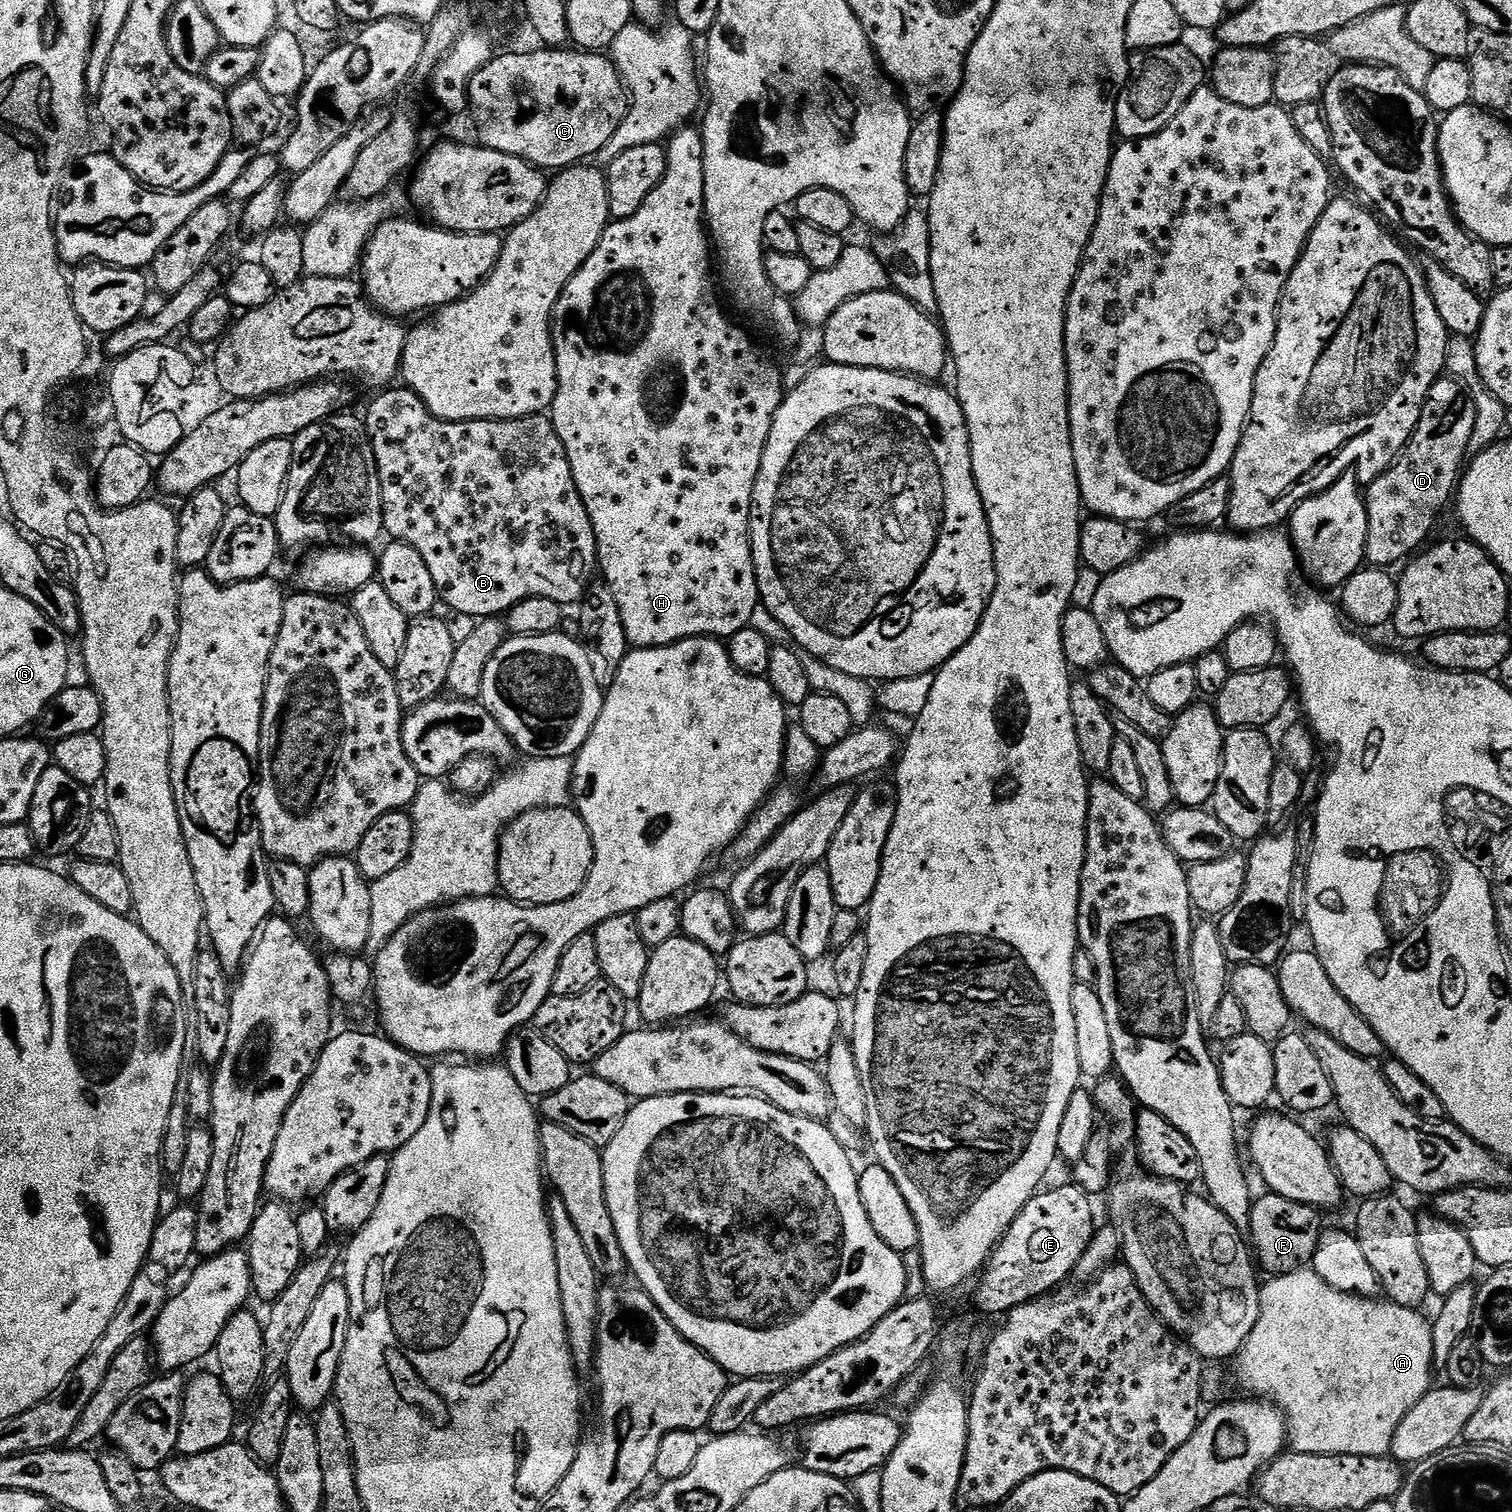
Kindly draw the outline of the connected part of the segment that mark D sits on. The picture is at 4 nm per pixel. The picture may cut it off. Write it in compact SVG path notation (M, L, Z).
M1441 378L1434 382L1434 386L1430 386L1430 394L1422 410L1422 418L1418 418L1418 426L1414 430L1412 439L1404 447L1396 463L1367 485L1364 505L1368 515L1368 529L1364 558L1369 565L1388 570L1393 567L1391 564L1398 563L1399 565L1407 561L1417 550L1425 547L1424 539L1431 534L1436 519L1444 512L1444 507L1447 504L1449 507L1459 485L1462 469L1469 455L1470 434L1474 434L1475 413L1474 398L1470 398L1470 394L1465 390L1464 383L1460 379Z

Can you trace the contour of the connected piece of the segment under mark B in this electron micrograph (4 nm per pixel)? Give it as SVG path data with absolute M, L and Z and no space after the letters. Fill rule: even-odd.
M407 386L389 387L381 391L380 396L368 408L366 423L368 437L374 450L374 458L380 475L382 490L382 510L384 511L384 532L392 535L393 541L414 546L418 554L422 554L426 567L434 578L437 597L444 600L453 609L453 613L477 618L496 618L506 614L518 602L526 598L550 598L555 604L567 606L583 601L590 585L593 583L592 571L598 568L596 559L596 539L594 526L590 522L590 514L578 494L578 486L574 482L574 474L570 470L570 458L566 458L566 446L562 446L562 438L558 438L558 430L554 430L551 419L547 415L523 416L513 420L443 420L432 416L430 410Z

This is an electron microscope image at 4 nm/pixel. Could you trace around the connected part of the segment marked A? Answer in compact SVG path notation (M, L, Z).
M1305 1266L1290 1274L1271 1277L1260 1289L1260 1313L1258 1322L1254 1322L1254 1330L1241 1346L1238 1359L1235 1361L1236 1372L1240 1375L1240 1384L1245 1393L1256 1398L1267 1398L1284 1413L1288 1422L1291 1451L1302 1454L1326 1454L1327 1456L1388 1456L1392 1451L1394 1432L1398 1424L1414 1406L1433 1387L1432 1368L1436 1364L1434 1358L1434 1338L1432 1337L1432 1320L1424 1317L1423 1311L1414 1308L1403 1308L1387 1298L1369 1298L1346 1294L1342 1290L1334 1290L1330 1282L1322 1282L1311 1267Z

